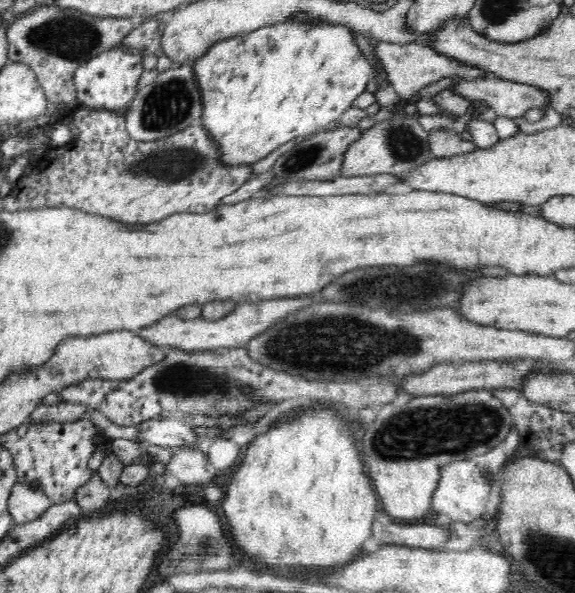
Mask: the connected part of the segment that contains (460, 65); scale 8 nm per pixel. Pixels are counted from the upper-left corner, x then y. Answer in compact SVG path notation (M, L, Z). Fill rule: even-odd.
M378 41L372 48L374 60L384 68L388 81L401 98L410 99L416 96L418 92L437 81L451 77L458 77L461 80L480 80L490 77L490 73L484 73L482 69L470 67L459 60L452 60L443 54L438 54L429 46L420 45L420 43L394 44L384 41Z

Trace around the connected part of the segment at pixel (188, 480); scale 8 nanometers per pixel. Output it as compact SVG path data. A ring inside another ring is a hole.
M191 448L175 450L170 462L165 464L166 474L176 476L183 488L204 485L218 473L209 463L207 454Z

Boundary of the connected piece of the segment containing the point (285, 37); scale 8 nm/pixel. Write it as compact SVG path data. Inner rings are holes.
M282 22L259 28L254 32L231 36L226 40L215 42L199 59L192 62L194 68L194 81L198 83L200 95L202 95L202 118L199 123L206 128L208 135L212 137L212 141L218 145L221 155L219 160L225 166L238 166L238 164L254 164L262 158L266 158L269 153L274 152L280 146L290 142L291 140L301 140L308 138L314 133L322 131L322 128L330 122L340 122L342 115L350 108L352 102L366 92L368 82L375 80L376 72L370 61L362 55L360 48L354 42L354 37L350 28L326 22Z

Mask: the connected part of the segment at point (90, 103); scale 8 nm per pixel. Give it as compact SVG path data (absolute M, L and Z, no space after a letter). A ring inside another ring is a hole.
M121 42L94 58L86 59L82 67L74 72L72 80L77 92L77 101L84 107L123 112L132 104L137 83L144 72L142 56L135 52L127 52L120 46Z

